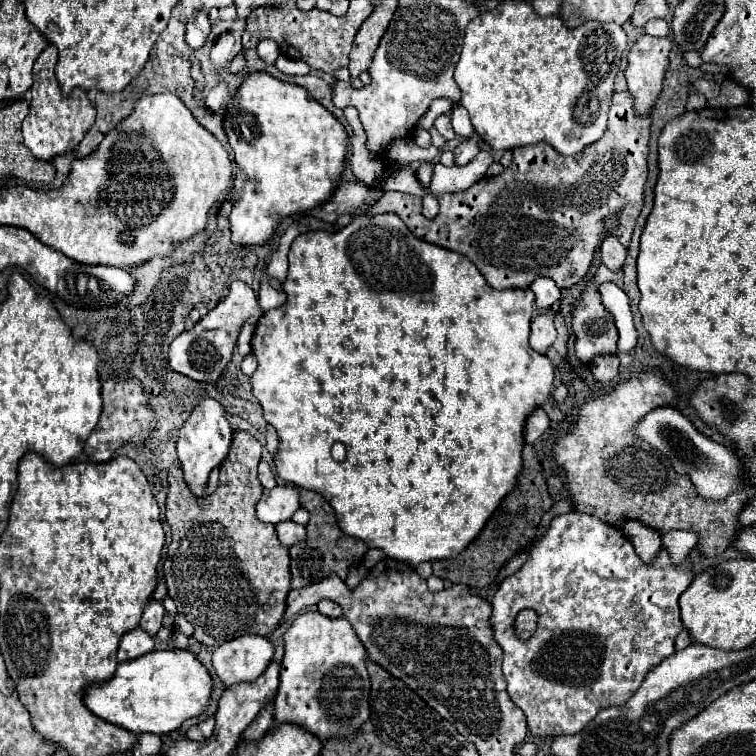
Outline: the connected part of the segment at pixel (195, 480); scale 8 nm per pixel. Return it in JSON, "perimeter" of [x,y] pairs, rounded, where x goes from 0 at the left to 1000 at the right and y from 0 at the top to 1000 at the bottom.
{"perimeter":[[[271,525],[263,530],[263,536],[253,544],[242,565],[237,567],[237,581],[234,581],[234,602],[239,610],[239,620],[245,626],[245,636],[250,639],[253,649],[266,657],[269,644],[274,639],[276,626],[295,612],[295,607],[303,599],[306,591],[306,562],[298,552],[298,541],[290,530]]]}

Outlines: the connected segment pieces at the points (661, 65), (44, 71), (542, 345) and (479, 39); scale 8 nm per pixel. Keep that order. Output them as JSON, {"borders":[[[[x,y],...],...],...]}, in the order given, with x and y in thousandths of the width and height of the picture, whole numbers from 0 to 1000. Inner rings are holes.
{"borders":[[[[848,46],[829,70],[827,104],[845,152],[861,149],[861,139],[877,115],[888,62],[890,57],[885,49]]],[[[62,60],[62,65],[52,73],[44,89],[41,142],[38,152],[30,160],[33,192],[54,213],[70,213],[73,208],[97,200],[112,181],[115,171],[126,163],[126,144],[110,118],[99,118],[89,128],[81,126],[78,110],[73,104],[73,86],[75,86],[75,65],[70,60]]],[[[716,414],[710,417],[705,425],[702,425],[702,446],[700,446],[700,454],[708,464],[713,467],[721,467],[731,451],[737,446],[737,435],[734,435],[734,425],[729,417],[724,414]]],[[[663,1],[652,15],[636,17],[634,22],[628,22],[618,33],[610,78],[607,78],[604,91],[602,91],[602,107],[604,107],[607,118],[610,118],[610,134],[607,136],[620,147],[620,155],[623,155],[623,163],[628,168],[628,173],[652,197],[679,197],[679,194],[687,194],[687,192],[702,192],[702,189],[713,189],[713,187],[726,187],[734,197],[739,197],[739,202],[761,205],[766,200],[771,200],[776,192],[782,192],[784,187],[790,187],[798,179],[800,168],[803,168],[803,144],[806,144],[806,134],[808,134],[808,123],[811,123],[811,107],[816,102],[819,83],[821,83],[827,62],[829,62],[829,46],[816,30],[776,28],[776,30],[755,38],[755,36],[747,33],[742,20],[716,22],[716,20],[708,17],[702,4],[697,4],[697,1]]]]}

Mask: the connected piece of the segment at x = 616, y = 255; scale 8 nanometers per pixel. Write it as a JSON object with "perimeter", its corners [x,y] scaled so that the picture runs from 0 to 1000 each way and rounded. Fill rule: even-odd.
{"perimeter":[[[811,311],[811,313],[800,313],[798,321],[795,321],[795,345],[808,356],[821,356],[824,353],[824,345],[827,345],[827,337],[829,337],[829,329],[819,321],[819,316]]]}

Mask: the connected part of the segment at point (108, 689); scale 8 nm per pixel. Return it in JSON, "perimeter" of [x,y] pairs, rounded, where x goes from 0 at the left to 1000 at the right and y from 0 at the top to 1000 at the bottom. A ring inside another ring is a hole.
{"perimeter":[[[200,861],[184,872],[157,877],[147,901],[112,914],[112,933],[136,954],[160,959],[179,972],[226,970],[247,951],[269,946],[279,930],[282,898],[253,861]]]}

